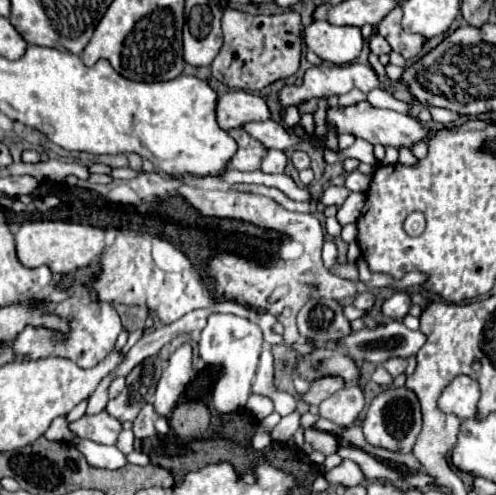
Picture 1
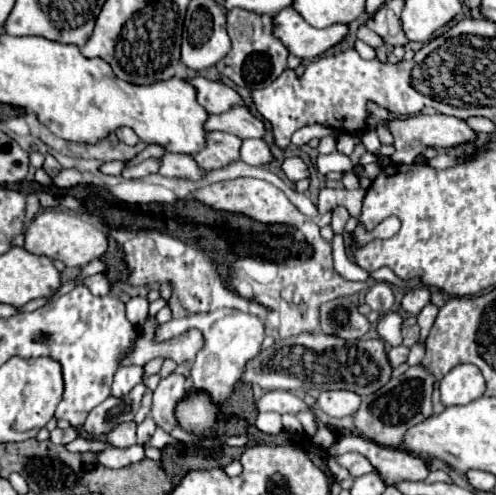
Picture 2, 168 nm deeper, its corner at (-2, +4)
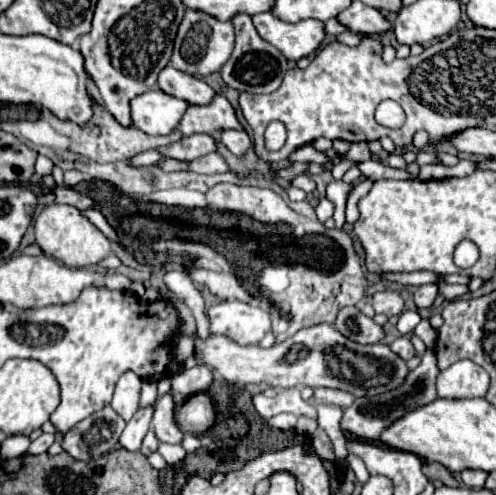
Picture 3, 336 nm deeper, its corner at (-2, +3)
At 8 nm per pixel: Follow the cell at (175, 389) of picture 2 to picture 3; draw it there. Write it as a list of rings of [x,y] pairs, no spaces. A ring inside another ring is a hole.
[[[167,392],[157,400],[151,420],[151,428],[157,434],[157,438],[167,444],[179,444],[183,438],[183,432],[177,428],[173,412],[175,412],[175,402],[173,396]]]

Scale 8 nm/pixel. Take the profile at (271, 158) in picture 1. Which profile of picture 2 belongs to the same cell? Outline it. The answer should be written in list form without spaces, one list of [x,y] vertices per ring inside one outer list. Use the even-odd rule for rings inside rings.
[[[243,139],[239,155],[241,155],[241,161],[249,165],[265,165],[273,161],[273,155],[263,139]]]

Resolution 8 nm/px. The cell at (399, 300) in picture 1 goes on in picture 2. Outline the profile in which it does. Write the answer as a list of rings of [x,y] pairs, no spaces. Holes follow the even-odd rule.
[[[415,287],[415,289],[411,289],[411,291],[405,293],[401,305],[403,305],[403,309],[405,309],[407,313],[417,315],[417,313],[429,303],[429,295],[431,295],[429,287]]]

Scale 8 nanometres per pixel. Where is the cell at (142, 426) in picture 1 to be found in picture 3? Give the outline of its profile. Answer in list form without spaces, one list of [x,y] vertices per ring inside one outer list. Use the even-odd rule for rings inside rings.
[[[149,430],[149,432],[147,432],[147,436],[143,438],[143,444],[141,444],[141,452],[143,452],[145,456],[149,456],[151,452],[155,452],[155,450],[157,450],[157,446],[159,446],[159,440],[157,440],[155,432],[153,432],[153,430]]]

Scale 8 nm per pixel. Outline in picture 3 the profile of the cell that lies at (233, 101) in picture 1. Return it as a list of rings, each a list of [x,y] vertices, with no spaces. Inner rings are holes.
[[[167,66],[163,74],[159,74],[159,88],[171,96],[183,98],[189,104],[211,104],[215,98],[215,90],[207,86],[201,78],[195,78],[187,72],[181,72],[173,66]]]

